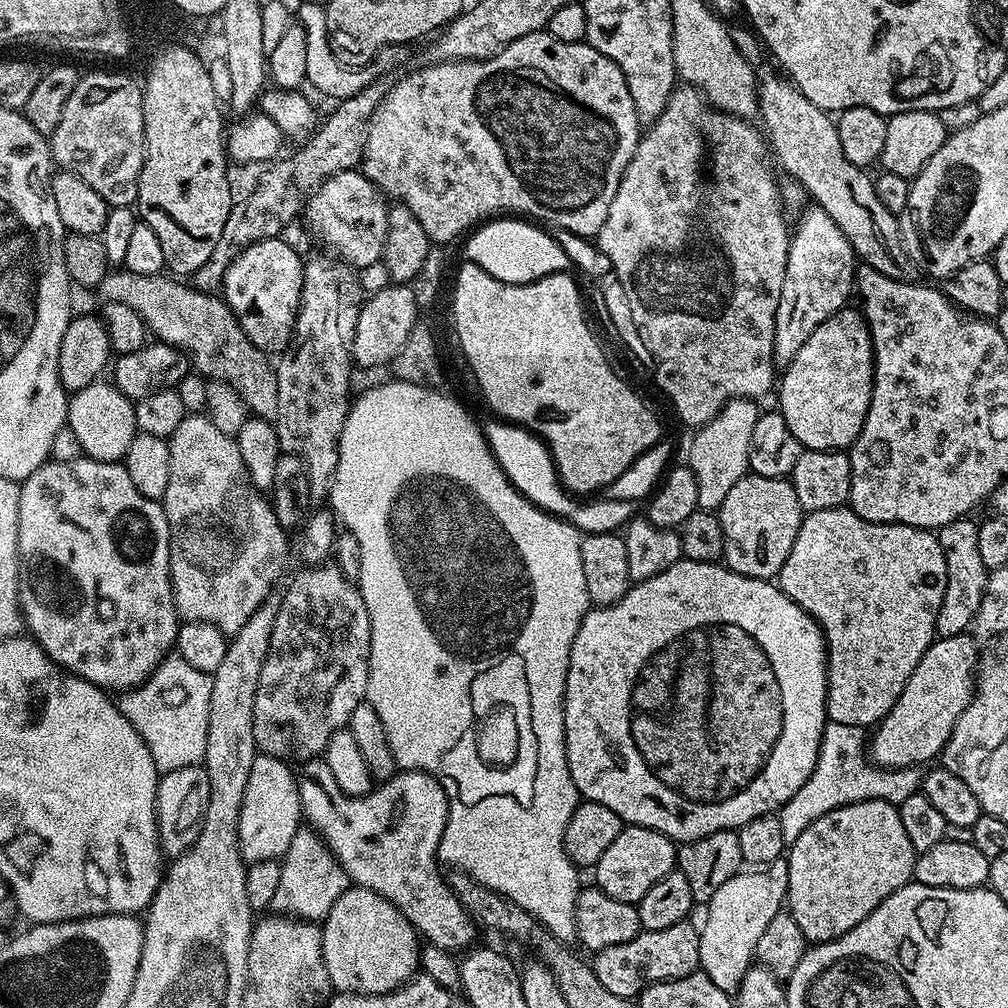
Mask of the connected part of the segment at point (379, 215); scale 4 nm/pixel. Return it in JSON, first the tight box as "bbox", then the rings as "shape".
{"bbox":[302,169,389,270],"shape":[[[359,169],[340,171],[330,179],[323,180],[320,187],[308,198],[302,213],[303,219],[308,219],[308,228],[325,244],[325,248],[333,257],[343,260],[358,270],[363,270],[381,261],[388,233],[389,205],[383,192],[380,191]]]}

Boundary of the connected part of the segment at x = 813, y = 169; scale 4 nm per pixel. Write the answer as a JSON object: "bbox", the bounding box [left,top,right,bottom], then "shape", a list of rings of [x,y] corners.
{"bbox":[756,74,910,280],"shape":[[[780,74],[759,77],[756,85],[756,103],[758,118],[764,122],[762,132],[766,137],[767,147],[771,153],[773,150],[776,154],[781,166],[812,195],[811,203],[826,210],[826,214],[830,214],[830,218],[834,218],[838,230],[842,230],[842,234],[846,234],[857,257],[867,267],[878,270],[887,276],[893,276],[896,280],[905,279],[904,267],[909,267],[910,261],[902,243],[902,227],[900,228],[899,222],[896,221],[899,220],[897,213],[886,210],[886,206],[882,206],[882,202],[878,202],[873,177],[871,175],[868,177],[869,173],[865,169],[854,166],[846,159],[846,154],[842,154],[842,142],[838,142],[835,119],[818,106],[814,106],[814,102],[810,102],[810,98],[803,96],[791,80]]]}

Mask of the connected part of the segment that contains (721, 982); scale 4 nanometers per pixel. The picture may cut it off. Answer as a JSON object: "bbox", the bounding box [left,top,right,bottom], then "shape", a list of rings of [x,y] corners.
{"bbox":[699,857,789,994],"shape":[[[780,857],[774,863],[755,870],[742,870],[734,878],[730,878],[708,900],[704,912],[705,919],[703,928],[699,931],[699,962],[701,971],[723,992],[732,994],[739,988],[746,970],[753,965],[757,944],[762,938],[763,931],[774,915],[783,909],[787,901],[789,886],[789,866],[787,859]]]}

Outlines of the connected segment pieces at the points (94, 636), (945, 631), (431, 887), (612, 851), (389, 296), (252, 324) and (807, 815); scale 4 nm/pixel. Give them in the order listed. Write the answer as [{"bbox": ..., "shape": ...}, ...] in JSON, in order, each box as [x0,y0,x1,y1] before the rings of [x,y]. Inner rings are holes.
[{"bbox":[18,458,181,690],"shape":[[[81,458],[74,462],[58,462],[49,459],[38,470],[34,470],[34,474],[30,474],[20,484],[20,501],[18,502],[18,550],[20,551],[20,567],[22,569],[22,587],[20,590],[20,614],[24,617],[24,628],[30,633],[31,639],[35,640],[55,664],[59,664],[61,668],[72,673],[73,676],[81,676],[84,680],[89,680],[91,684],[97,684],[99,688],[105,690],[127,690],[129,688],[137,688],[143,680],[147,680],[148,675],[163,662],[165,656],[173,651],[176,642],[176,631],[180,629],[181,621],[178,619],[176,610],[176,600],[172,597],[172,571],[168,568],[170,562],[170,542],[168,541],[168,523],[166,522],[166,514],[164,513],[163,503],[159,500],[151,500],[146,498],[146,494],[138,494],[134,482],[130,482],[130,474],[125,470],[123,463],[120,462],[102,462],[101,460],[90,460]]]},{"bbox":[936,519,989,636],"shape":[[[975,519],[955,520],[938,529],[942,554],[946,554],[946,594],[936,619],[936,635],[962,636],[975,625],[978,606],[986,594],[989,569],[978,551],[978,523]]]},{"bbox":[296,758,478,953],"shape":[[[317,758],[299,765],[296,785],[299,788],[303,819],[336,855],[336,861],[344,867],[353,885],[374,890],[374,894],[382,894],[386,902],[402,910],[404,917],[415,926],[425,941],[439,948],[455,953],[456,948],[467,949],[475,941],[472,939],[478,931],[476,921],[448,885],[445,873],[440,873],[442,864],[438,853],[448,821],[448,796],[434,777],[428,772],[400,770],[395,776],[373,787],[365,796],[348,796],[342,786],[334,782],[334,774],[330,774],[330,766],[326,761]]]},{"bbox":[594,827,677,905],"shape":[[[621,827],[618,838],[610,842],[606,854],[594,866],[595,887],[610,894],[610,898],[618,898],[618,902],[637,905],[654,882],[666,878],[676,868],[676,850],[677,845],[669,836],[649,828]]]},{"bbox":[352,282,422,369],"shape":[[[388,282],[385,285],[385,288],[378,289],[373,296],[371,293],[360,308],[358,326],[354,330],[354,342],[352,343],[352,363],[357,369],[380,368],[383,364],[384,367],[391,365],[398,350],[402,350],[402,346],[406,346],[406,338],[410,338],[410,330],[414,330],[414,326],[417,324],[419,316],[416,315],[422,312],[421,306],[416,303],[414,290],[408,284]]]},{"bbox":[222,238,305,354],"shape":[[[284,238],[254,242],[240,251],[224,275],[222,299],[236,315],[246,338],[262,353],[279,354],[292,343],[305,261]],[[273,352],[273,353],[272,353]]]},{"bbox":[778,720,922,846],"shape":[[[828,720],[818,750],[818,762],[810,778],[802,782],[802,790],[798,790],[798,794],[794,794],[790,802],[778,809],[782,838],[788,846],[798,842],[798,834],[802,834],[806,826],[818,822],[818,818],[830,814],[830,810],[835,808],[867,800],[885,800],[888,804],[899,806],[909,796],[919,793],[921,788],[922,772],[919,767],[879,768],[866,755],[865,729]]]}]

